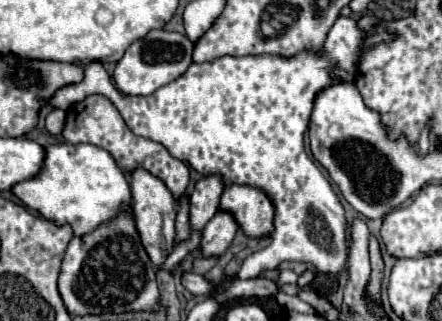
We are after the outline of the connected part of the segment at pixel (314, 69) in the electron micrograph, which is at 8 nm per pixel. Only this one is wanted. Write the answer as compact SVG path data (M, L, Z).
M340 17L332 25L320 51L300 51L292 57L218 57L210 63L192 63L184 75L148 97L122 95L110 83L102 63L88 63L84 67L84 81L74 87L62 87L50 103L68 109L88 95L104 95L136 135L164 145L172 157L188 163L200 175L220 173L224 185L246 183L250 187L262 187L274 199L278 211L270 245L252 253L236 275L226 275L218 283L218 291L236 277L258 277L264 269L274 269L282 261L308 261L318 271L332 275L346 267L348 223L330 183L304 153L304 133L316 95L340 83L332 71L342 69L356 75L360 57L368 49L392 41L394 35L384 23L362 31L356 19Z

